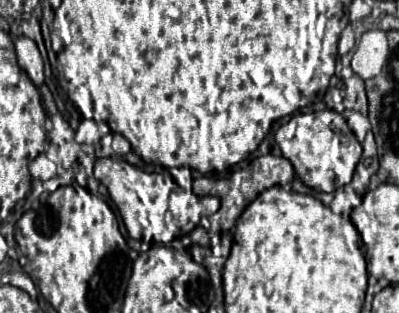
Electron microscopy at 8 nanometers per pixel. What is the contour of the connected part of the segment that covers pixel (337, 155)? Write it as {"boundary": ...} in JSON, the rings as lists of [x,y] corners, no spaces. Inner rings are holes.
{"boundary":[[[335,110],[293,114],[291,120],[277,130],[275,140],[283,156],[293,164],[303,184],[307,184],[317,192],[335,192],[337,188],[349,184],[355,166],[363,154],[359,140],[349,130],[345,118]],[[341,136],[343,136],[343,144],[341,144]]]}

